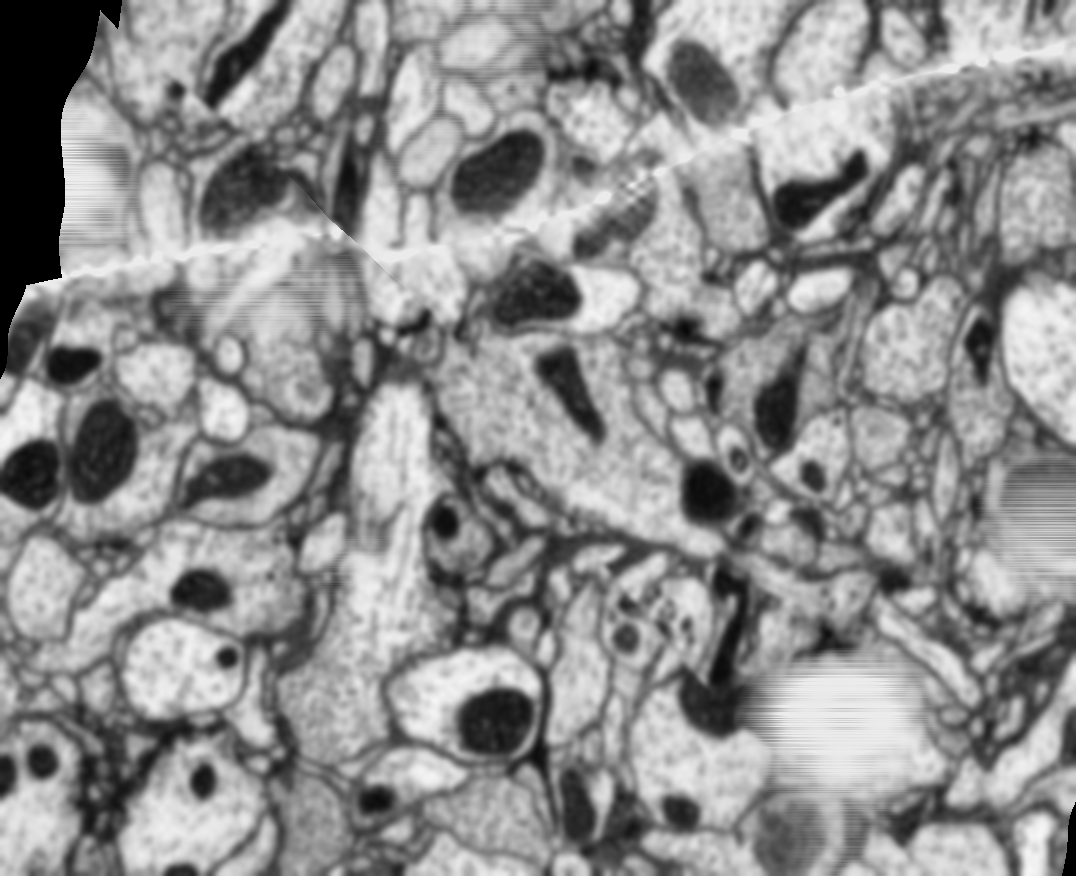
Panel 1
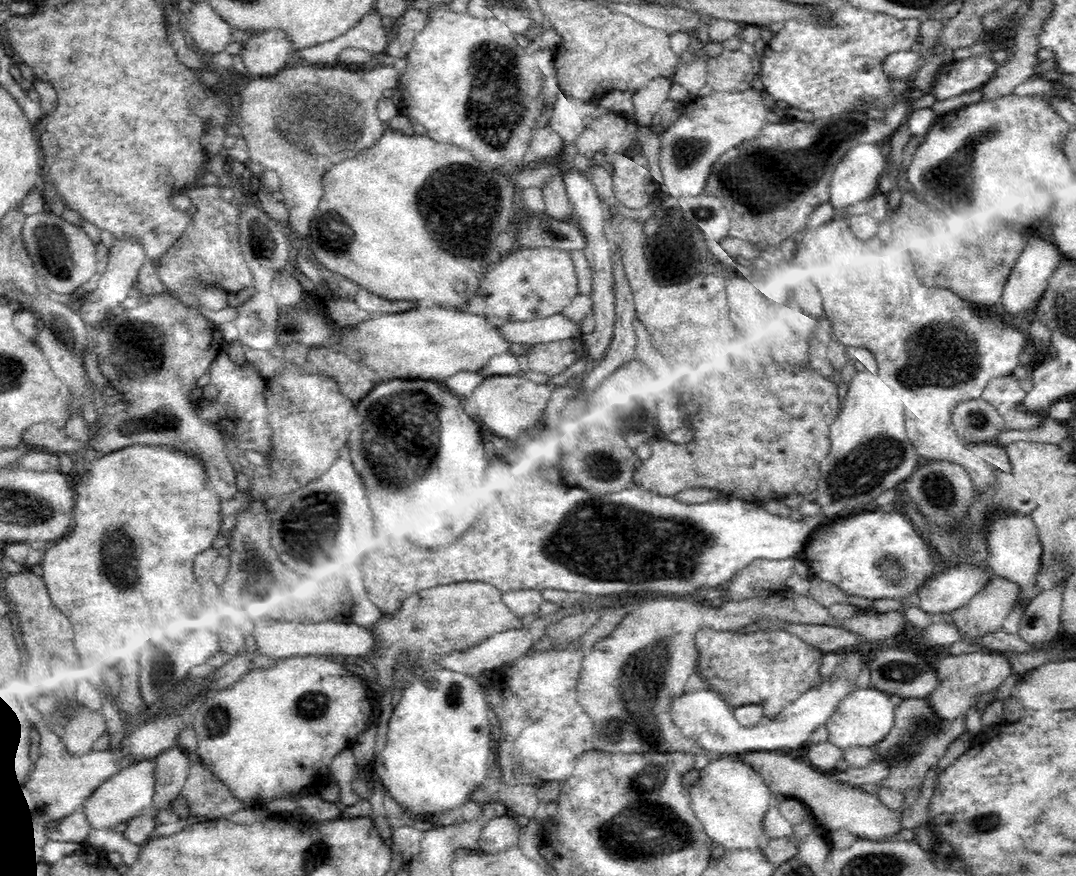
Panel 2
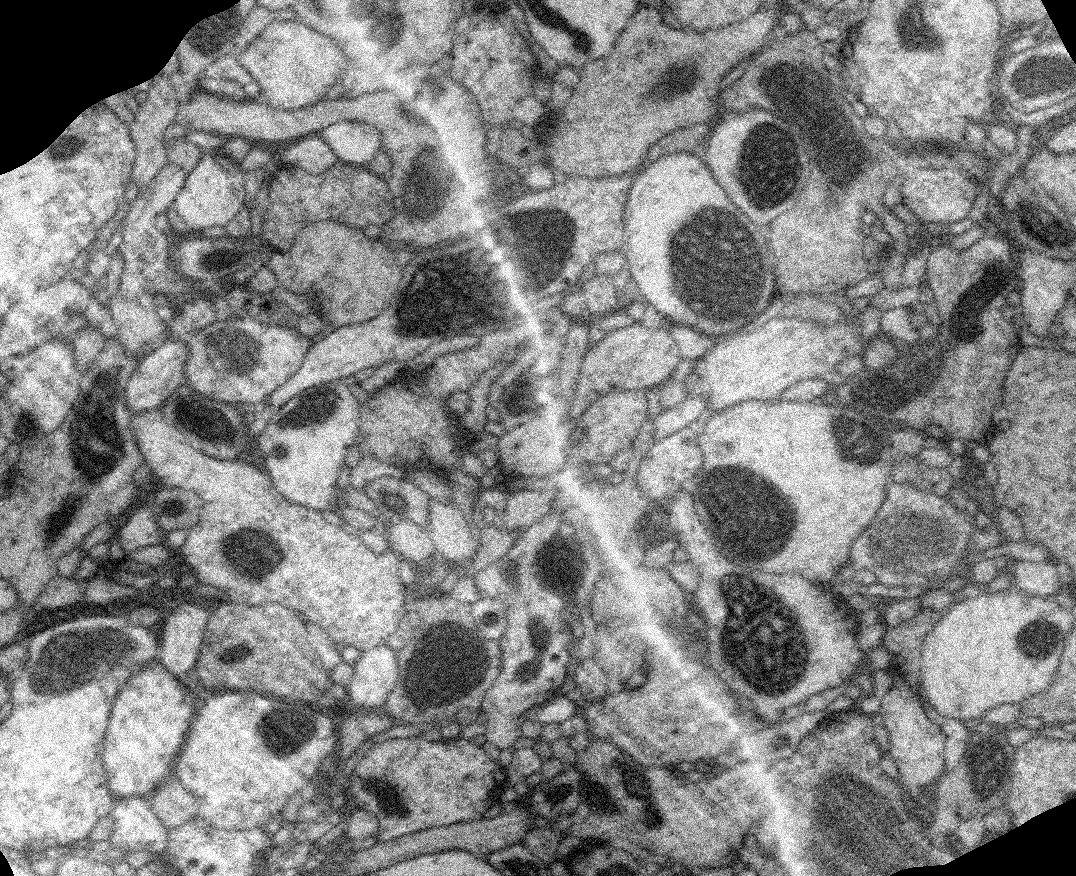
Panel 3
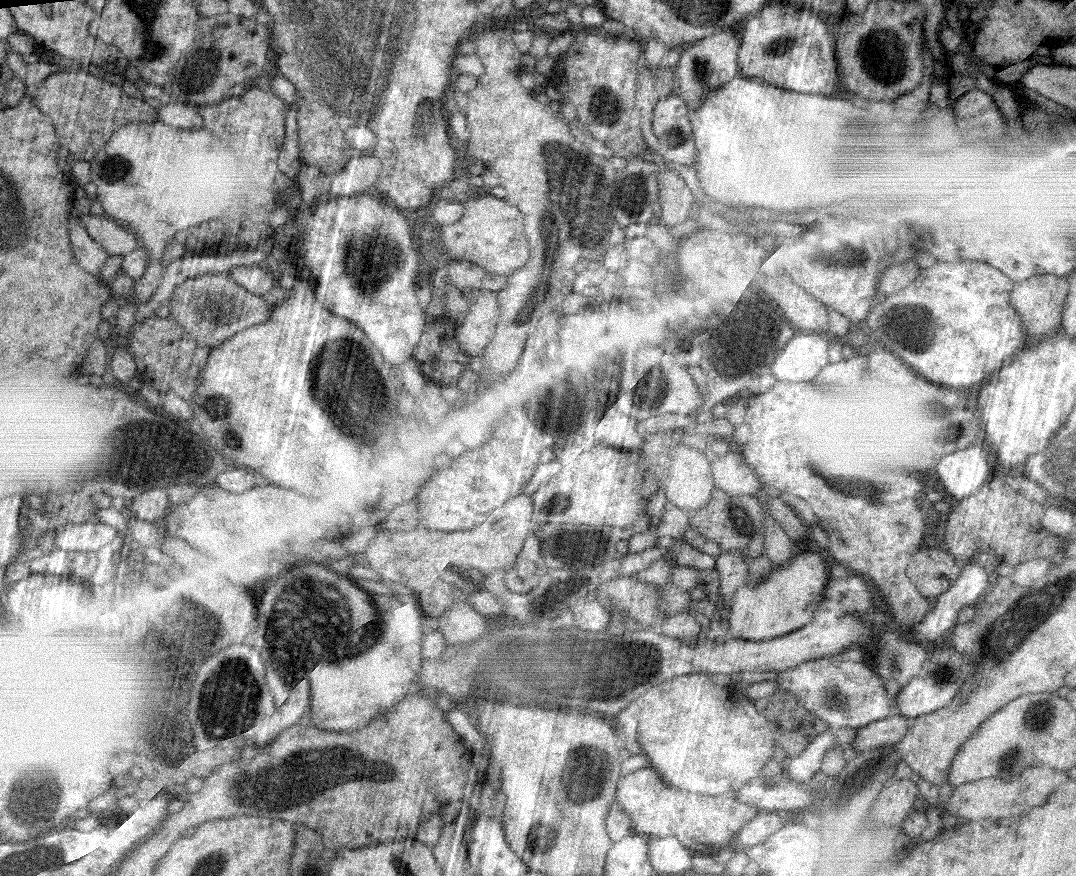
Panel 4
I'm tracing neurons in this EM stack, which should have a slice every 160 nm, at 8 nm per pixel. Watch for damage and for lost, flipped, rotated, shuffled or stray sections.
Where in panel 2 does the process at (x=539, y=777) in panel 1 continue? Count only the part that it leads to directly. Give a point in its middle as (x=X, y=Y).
(x=356, y=382)

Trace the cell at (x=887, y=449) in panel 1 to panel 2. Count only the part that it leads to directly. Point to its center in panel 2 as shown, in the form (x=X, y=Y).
(x=732, y=72)

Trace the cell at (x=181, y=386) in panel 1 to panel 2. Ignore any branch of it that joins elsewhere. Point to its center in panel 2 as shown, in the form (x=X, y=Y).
(x=729, y=798)

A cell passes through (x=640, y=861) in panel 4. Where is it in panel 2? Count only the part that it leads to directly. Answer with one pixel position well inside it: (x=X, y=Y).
(x=702, y=716)

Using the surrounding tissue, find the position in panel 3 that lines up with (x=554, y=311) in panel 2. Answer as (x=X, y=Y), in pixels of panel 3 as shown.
(x=632, y=467)

